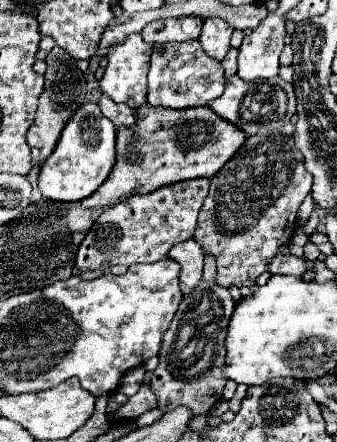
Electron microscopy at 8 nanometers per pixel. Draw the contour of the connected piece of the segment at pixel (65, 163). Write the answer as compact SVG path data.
M84 104L66 124L52 156L42 164L38 186L44 198L78 202L96 192L116 164L116 126L100 112L98 104Z

